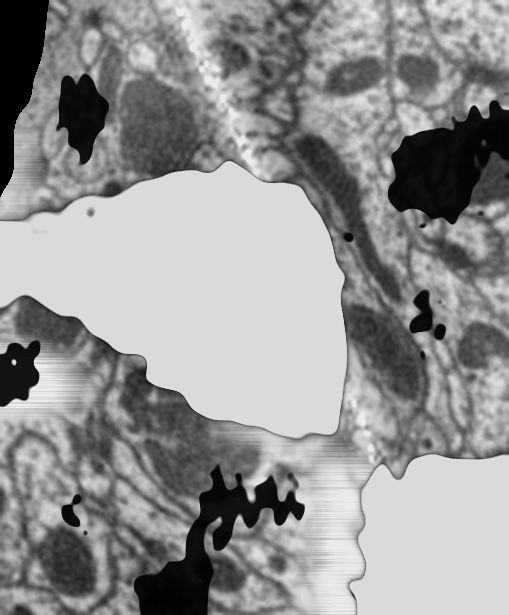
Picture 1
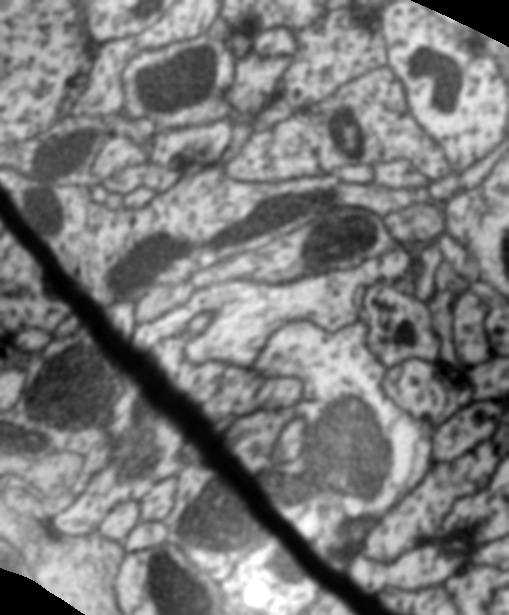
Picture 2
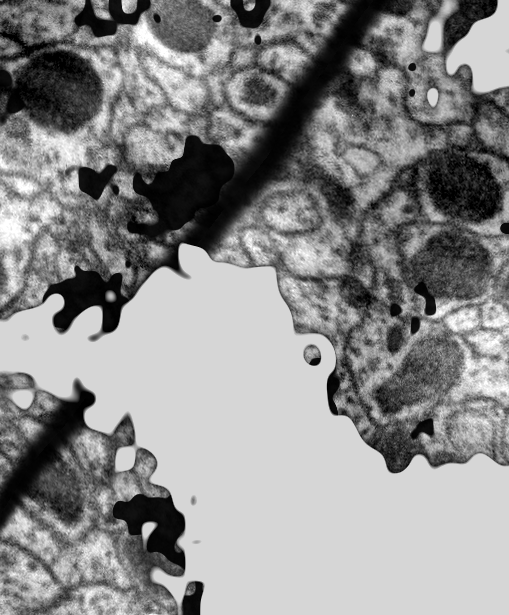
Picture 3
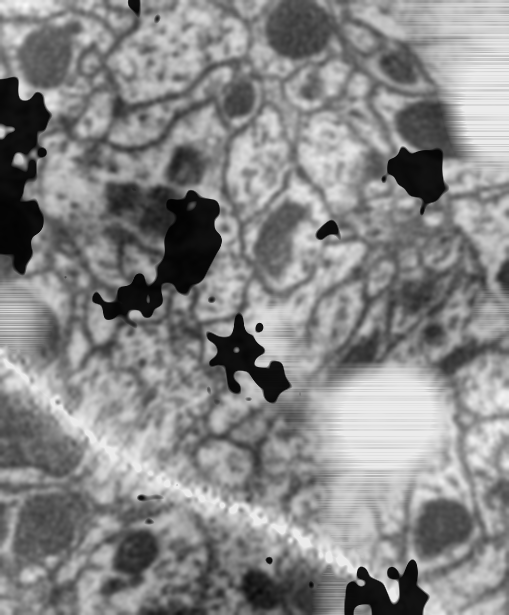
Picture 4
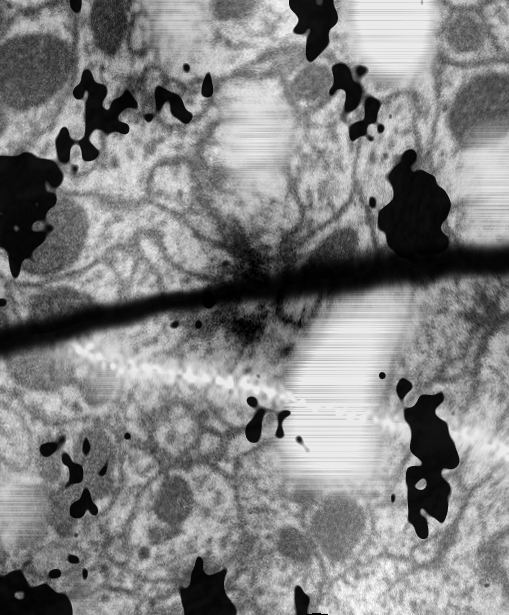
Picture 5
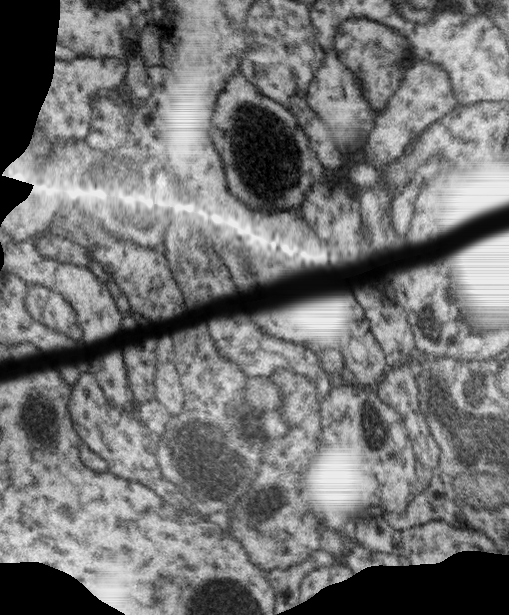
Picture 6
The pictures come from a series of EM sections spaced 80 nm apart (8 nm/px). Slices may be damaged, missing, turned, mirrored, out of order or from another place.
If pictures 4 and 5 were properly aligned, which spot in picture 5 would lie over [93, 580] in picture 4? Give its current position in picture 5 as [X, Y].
[141, 530]

